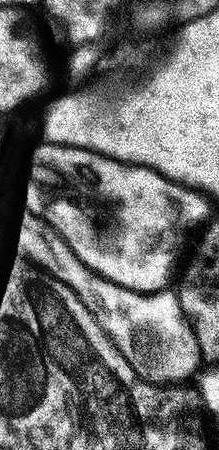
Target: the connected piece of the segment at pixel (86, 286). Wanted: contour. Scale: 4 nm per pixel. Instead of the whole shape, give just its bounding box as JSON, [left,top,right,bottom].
[73,275,197,385]

